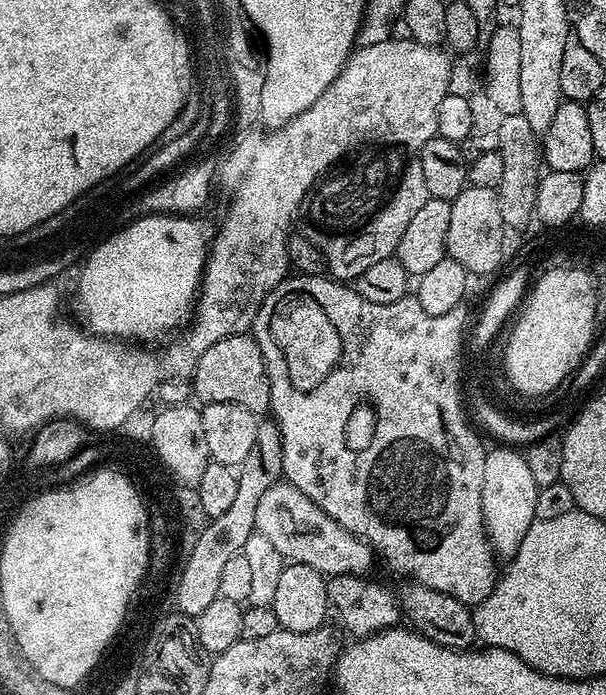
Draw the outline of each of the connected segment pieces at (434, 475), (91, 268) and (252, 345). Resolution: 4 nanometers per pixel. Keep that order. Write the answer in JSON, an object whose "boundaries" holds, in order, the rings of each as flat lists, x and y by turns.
{"boundaries":[[[344,283,340,288,332,288,332,304,328,304,328,308,332,308,332,316,340,316,344,308,352,312,352,316,348,316,348,328,344,328,344,334,341,336,343,354,340,367,333,370,316,388,310,391,296,389,298,408,304,408,304,410,322,408,330,412,342,412,340,416,348,420,350,414,358,405,361,405,363,400,369,400,371,408,376,412,377,428,374,430,374,438,371,439,370,446,367,446,366,450,355,453,349,464,348,449,340,452,340,440,336,440,336,436,340,436,340,428,328,428,328,432,324,432,324,428,316,428,316,436,312,436,312,428,288,428,288,432,280,432,280,436,284,439,283,479,304,491,307,498,312,498,315,503,320,504,334,522,341,524,353,535,359,536,376,554,381,557,384,555,384,564,390,571,397,572,400,576,409,576,406,577,409,581,430,587,434,591,444,592,467,606,480,605,494,590,498,579,498,568,496,572,498,560,494,555,492,542,488,539,488,529,484,527,482,518,482,462,486,444,480,441,481,433,470,423,469,413,466,411,465,393,462,391,462,377,466,369,464,348,466,350,466,333,470,328,467,307,461,306,450,310,447,314,435,316,426,314,426,310,422,310,422,302,418,302,415,294,403,296,393,304,379,304,362,298,355,287]],[[157,214,128,223,132,224,125,223,92,248,97,247,89,254,80,272,80,312,84,315,87,331,101,338,152,342,148,340,167,337,189,323,200,290,200,279,204,276,204,264,208,261,210,236,192,216]],[[239,332,222,338,222,342,214,342,214,346,198,358,198,366,190,377,191,384,201,405,236,403,257,414,267,413,271,406,270,379,267,378,262,351,254,336,248,332]]]}

